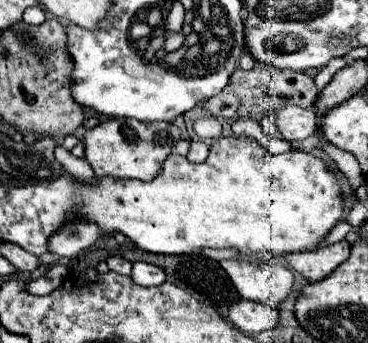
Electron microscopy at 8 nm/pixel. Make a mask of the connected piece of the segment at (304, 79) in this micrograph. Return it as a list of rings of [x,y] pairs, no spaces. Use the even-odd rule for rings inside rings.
[[[257,63],[253,69],[243,71],[235,69],[225,91],[215,95],[213,99],[205,101],[205,111],[213,117],[223,117],[223,119],[241,119],[241,117],[259,117],[273,113],[277,107],[287,107],[287,105],[297,105],[297,107],[313,107],[317,99],[317,87],[313,79],[303,73],[303,71],[281,71],[275,67],[269,67],[267,63]]]

